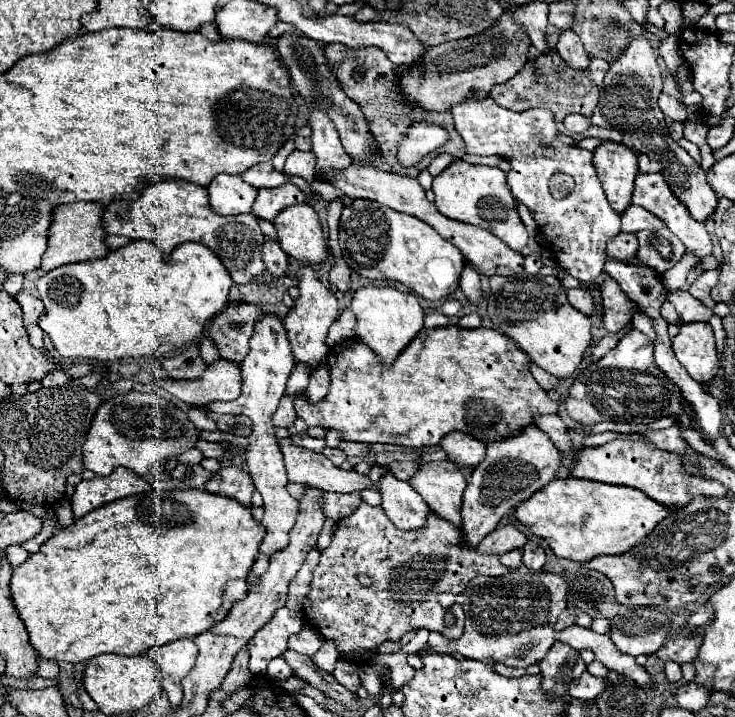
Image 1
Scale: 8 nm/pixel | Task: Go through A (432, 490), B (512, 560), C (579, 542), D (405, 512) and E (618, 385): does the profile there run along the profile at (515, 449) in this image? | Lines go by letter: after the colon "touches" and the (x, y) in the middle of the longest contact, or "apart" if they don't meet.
A: touches (461, 505)
B: apart
C: touches (533, 493)
D: apart
E: apart

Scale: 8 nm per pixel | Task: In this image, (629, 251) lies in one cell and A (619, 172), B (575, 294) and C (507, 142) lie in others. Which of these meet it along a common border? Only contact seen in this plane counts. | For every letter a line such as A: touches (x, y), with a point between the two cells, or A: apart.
A: apart
B: apart
C: touches (608, 242)

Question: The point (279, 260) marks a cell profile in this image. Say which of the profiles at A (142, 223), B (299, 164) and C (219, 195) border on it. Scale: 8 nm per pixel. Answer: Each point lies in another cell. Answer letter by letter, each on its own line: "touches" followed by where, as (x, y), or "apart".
A: touches (262, 255)
B: apart
C: apart

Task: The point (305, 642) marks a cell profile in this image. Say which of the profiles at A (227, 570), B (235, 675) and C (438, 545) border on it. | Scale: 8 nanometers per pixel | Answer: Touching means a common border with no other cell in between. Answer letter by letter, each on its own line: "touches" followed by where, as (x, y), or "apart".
A: apart
B: apart
C: touches (316, 629)

